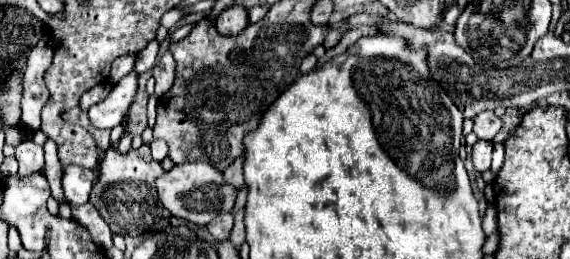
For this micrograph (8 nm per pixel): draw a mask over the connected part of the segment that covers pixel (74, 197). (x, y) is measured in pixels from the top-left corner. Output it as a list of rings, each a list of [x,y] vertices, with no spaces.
[[[68,165],[62,169],[62,189],[66,199],[72,205],[82,205],[88,201],[90,189],[94,185],[94,171],[78,167],[78,165]]]

